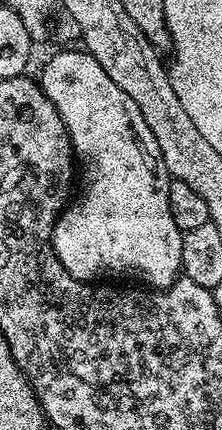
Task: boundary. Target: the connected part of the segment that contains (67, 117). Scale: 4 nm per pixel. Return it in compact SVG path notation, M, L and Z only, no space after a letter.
M83 49L60 51L38 74L40 88L58 109L62 121L72 138L72 153L78 164L78 179L84 184L80 196L73 198L56 219L52 230L52 252L74 278L81 281L100 281L109 271L112 275L137 275L141 284L152 289L163 289L181 274L182 232L170 217L168 204L169 173L162 161L158 141L150 133L150 125L142 121L138 105L110 81L106 69L94 61Z

